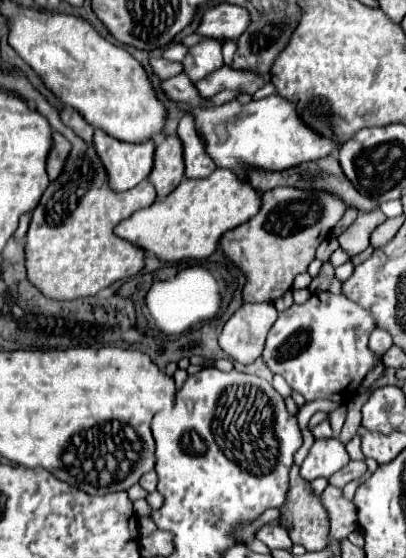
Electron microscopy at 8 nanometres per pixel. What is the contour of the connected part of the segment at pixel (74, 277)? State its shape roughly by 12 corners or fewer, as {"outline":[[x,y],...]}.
{"outline":[[77,135],[25,237],[29,281],[59,301],[143,269],[113,227],[157,199],[113,191]]}

